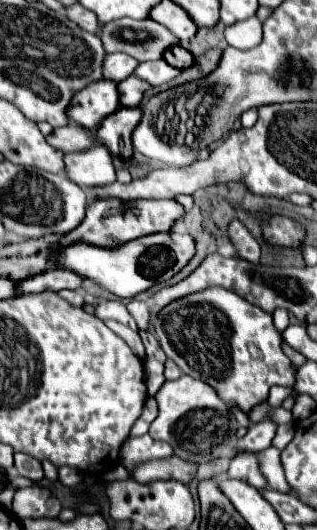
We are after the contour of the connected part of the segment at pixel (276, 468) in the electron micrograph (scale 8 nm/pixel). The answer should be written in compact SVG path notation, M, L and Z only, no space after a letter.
M271 445L269 449L263 449L261 453L257 453L257 459L259 459L259 471L267 479L267 485L275 491L291 493L291 489L287 487L287 481L285 481L283 465L281 465L281 451Z

